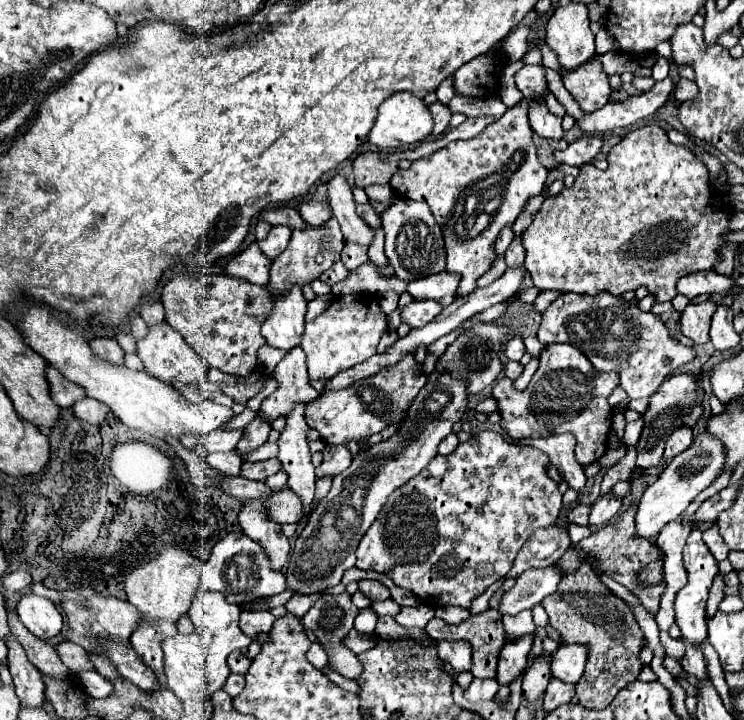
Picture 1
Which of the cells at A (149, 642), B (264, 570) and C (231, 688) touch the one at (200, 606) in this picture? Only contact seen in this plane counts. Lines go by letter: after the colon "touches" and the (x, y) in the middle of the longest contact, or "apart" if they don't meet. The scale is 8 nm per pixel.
A: touches (191, 602)
B: touches (223, 596)
C: touches (225, 680)

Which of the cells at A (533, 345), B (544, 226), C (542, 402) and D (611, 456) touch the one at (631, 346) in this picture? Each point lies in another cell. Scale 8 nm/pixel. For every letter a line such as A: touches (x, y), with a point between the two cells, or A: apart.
A: touches (539, 340)
B: touches (594, 294)
C: touches (587, 359)
D: apart

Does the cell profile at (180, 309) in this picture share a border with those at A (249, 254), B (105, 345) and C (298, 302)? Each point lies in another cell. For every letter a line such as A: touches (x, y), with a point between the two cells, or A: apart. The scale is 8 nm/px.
A: touches (246, 280)
B: apart
C: touches (266, 318)

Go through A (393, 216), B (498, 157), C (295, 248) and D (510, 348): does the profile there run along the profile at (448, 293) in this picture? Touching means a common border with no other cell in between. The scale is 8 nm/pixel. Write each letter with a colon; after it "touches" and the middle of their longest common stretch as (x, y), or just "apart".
A: touches (427, 275)
B: touches (455, 272)
C: apart
D: apart

